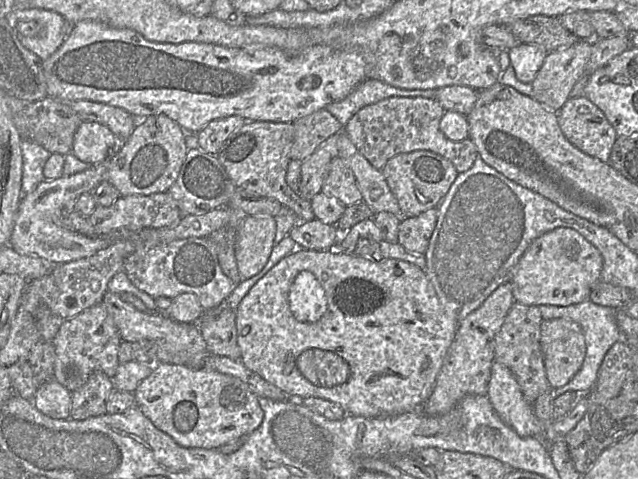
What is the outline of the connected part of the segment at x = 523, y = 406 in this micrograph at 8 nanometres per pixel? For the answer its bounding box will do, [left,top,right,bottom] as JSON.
[486,361,588,444]

